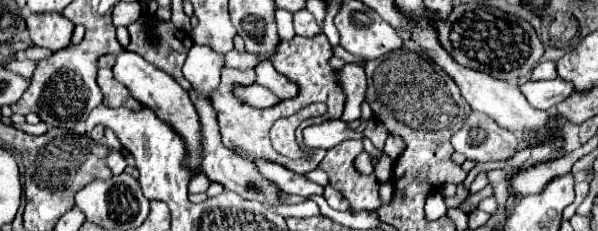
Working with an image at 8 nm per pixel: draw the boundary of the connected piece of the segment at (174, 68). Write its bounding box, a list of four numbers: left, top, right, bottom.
[126,18,193,90]

